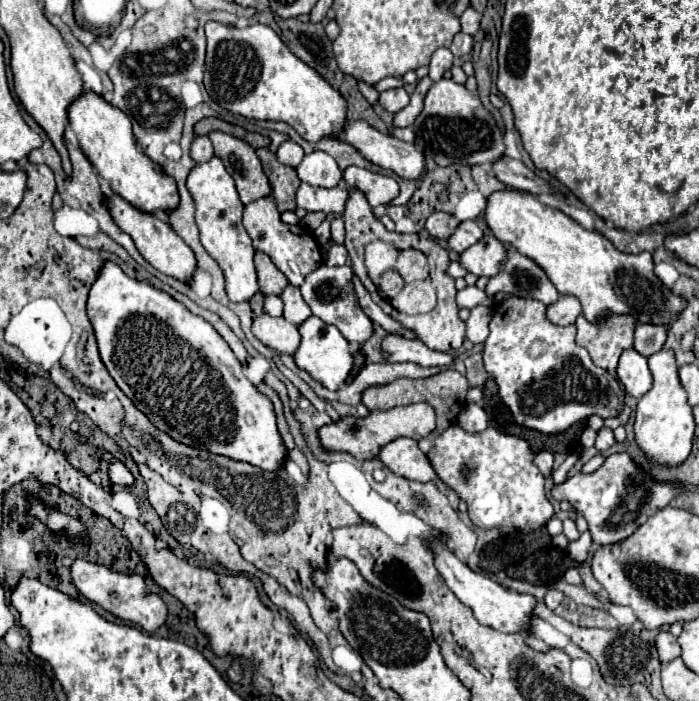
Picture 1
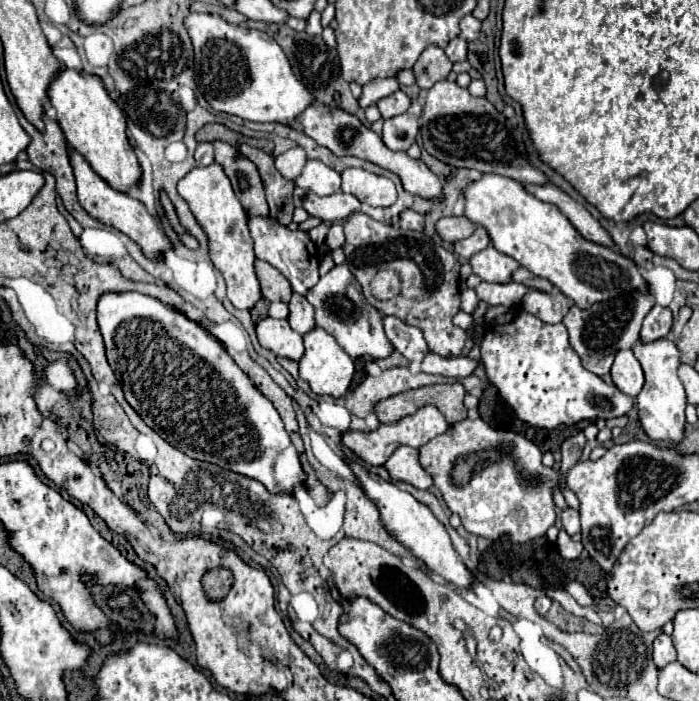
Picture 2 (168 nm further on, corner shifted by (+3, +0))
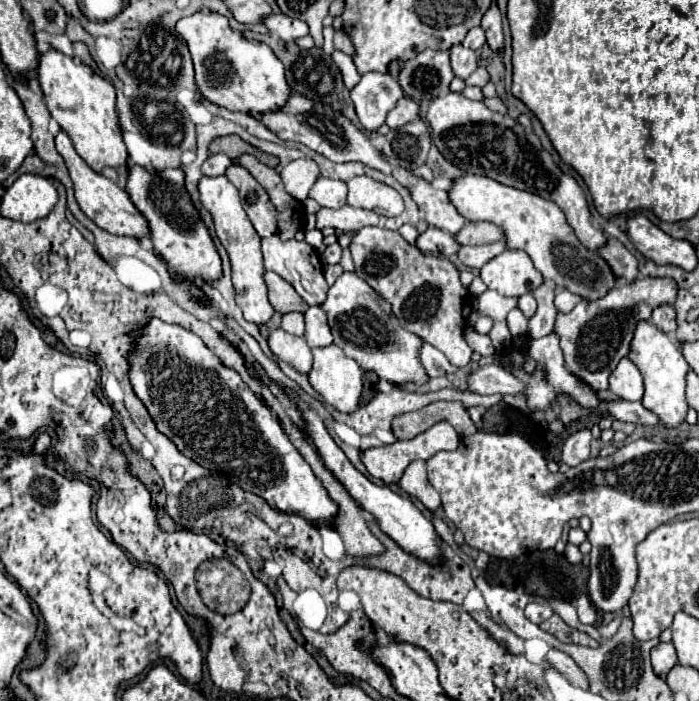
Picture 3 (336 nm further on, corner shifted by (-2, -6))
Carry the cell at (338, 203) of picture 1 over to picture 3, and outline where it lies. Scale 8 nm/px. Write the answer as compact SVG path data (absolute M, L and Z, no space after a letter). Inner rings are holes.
M342 206L338 210L320 208L316 214L316 230L334 228L340 232L358 232L364 226L378 226L378 214L354 206Z

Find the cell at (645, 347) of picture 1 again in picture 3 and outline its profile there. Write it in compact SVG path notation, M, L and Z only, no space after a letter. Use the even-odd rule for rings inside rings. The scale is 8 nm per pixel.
M662 304L652 312L652 322L666 334L674 334L676 330L676 312L670 304Z

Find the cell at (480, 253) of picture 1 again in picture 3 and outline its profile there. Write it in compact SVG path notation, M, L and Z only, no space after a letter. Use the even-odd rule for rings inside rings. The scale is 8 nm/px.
M506 250L500 256L492 258L480 270L480 278L490 290L500 292L502 296L522 296L538 288L544 278L536 272L530 256L522 250Z

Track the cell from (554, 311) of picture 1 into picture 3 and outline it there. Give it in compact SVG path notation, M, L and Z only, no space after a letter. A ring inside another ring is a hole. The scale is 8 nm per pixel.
M528 292L528 294L524 294L524 296L518 298L518 308L522 310L522 314L526 318L532 318L536 314L536 300L534 300L532 292Z

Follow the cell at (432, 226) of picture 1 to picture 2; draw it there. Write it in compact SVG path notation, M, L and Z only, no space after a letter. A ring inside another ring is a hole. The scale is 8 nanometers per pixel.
M459 216L459 218L441 218L435 224L437 234L443 240L447 240L447 242L463 240L465 236L469 236L473 232L473 228L475 228L475 224L471 220L467 220L465 216Z

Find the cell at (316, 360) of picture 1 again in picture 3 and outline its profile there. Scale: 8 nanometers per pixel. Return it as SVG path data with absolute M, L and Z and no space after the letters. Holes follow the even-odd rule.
M334 344L312 352L314 366L308 374L312 388L338 412L354 412L362 394L362 368Z

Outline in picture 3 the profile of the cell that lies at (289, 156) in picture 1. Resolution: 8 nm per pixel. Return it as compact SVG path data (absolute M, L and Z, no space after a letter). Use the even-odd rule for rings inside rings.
M300 158L300 160L294 160L294 162L286 164L282 168L280 176L282 176L286 192L302 202L302 200L308 198L310 188L314 186L316 178L320 176L320 168L314 160Z

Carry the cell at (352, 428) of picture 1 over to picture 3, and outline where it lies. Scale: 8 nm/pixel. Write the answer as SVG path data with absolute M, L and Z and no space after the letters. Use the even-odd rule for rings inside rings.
M438 422L430 430L422 432L420 436L416 436L412 440L398 440L392 446L380 446L380 448L370 448L370 450L362 452L362 462L374 478L380 478L384 484L398 484L398 480L402 478L402 474L410 462L430 460L440 450L448 450L448 452L456 450L458 444L460 444L460 436L456 434L456 430L448 422Z

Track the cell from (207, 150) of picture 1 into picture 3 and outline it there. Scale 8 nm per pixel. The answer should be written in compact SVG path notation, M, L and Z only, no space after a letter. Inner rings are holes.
M212 154L202 164L202 174L204 176L222 176L228 170L228 166L232 166L232 160L226 154Z

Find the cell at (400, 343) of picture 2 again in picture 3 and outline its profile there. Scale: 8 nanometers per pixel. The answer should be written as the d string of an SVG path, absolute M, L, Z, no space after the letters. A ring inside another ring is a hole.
M424 344L422 350L420 350L420 360L428 372L428 376L448 376L448 374L454 374L458 368L452 366L448 362L448 358L434 346L430 344Z

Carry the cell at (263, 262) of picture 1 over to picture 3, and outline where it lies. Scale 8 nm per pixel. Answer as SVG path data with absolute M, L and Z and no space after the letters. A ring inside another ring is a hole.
M266 272L266 286L268 286L268 296L270 304L274 306L276 312L288 314L288 312L306 312L308 304L300 298L300 294L292 288L290 282L282 280L274 272Z

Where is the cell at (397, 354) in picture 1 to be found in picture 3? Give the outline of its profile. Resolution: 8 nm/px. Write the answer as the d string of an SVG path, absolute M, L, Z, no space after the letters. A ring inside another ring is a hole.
M484 366L478 368L470 378L470 390L476 394L510 394L510 396L524 396L526 384L518 380L514 374L502 370L500 366Z

